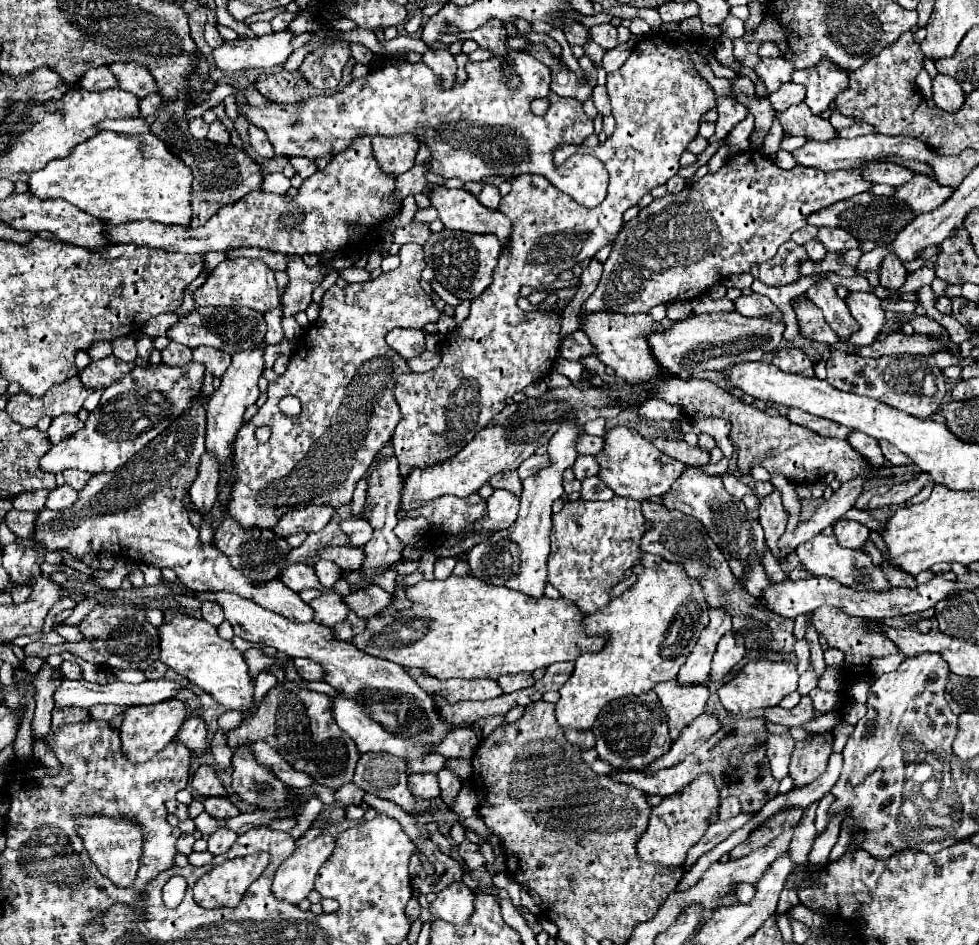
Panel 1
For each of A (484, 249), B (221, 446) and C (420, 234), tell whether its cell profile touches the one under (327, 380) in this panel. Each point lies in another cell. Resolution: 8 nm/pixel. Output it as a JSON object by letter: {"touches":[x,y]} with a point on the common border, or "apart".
{"A":{"touches":[423,255]},"B":{"touches":[234,456]},"C":{"touches":[412,242]}}

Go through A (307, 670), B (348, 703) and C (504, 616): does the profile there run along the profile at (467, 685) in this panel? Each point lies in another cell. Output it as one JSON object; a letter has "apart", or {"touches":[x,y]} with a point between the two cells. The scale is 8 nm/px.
{"A":"apart","B":{"touches":[418,684]},"C":{"touches":[450,677]}}

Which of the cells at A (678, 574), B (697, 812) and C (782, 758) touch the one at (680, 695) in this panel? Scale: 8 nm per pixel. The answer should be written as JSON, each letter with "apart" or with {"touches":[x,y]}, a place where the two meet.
{"A":{"touches":[663,681]},"B":"apart","C":"apart"}

